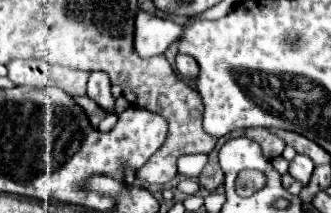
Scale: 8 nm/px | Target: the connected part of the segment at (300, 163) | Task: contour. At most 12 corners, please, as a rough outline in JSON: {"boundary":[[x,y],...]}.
{"boundary":[[308,156],[290,162],[290,174],[302,186],[310,182],[314,162]]}

